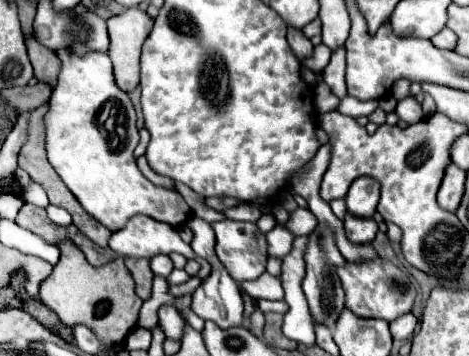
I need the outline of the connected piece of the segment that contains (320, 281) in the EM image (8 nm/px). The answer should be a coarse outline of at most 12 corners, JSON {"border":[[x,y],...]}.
{"border":[[327,225],[309,233],[303,291],[333,329],[345,309],[335,267],[345,263]]}

